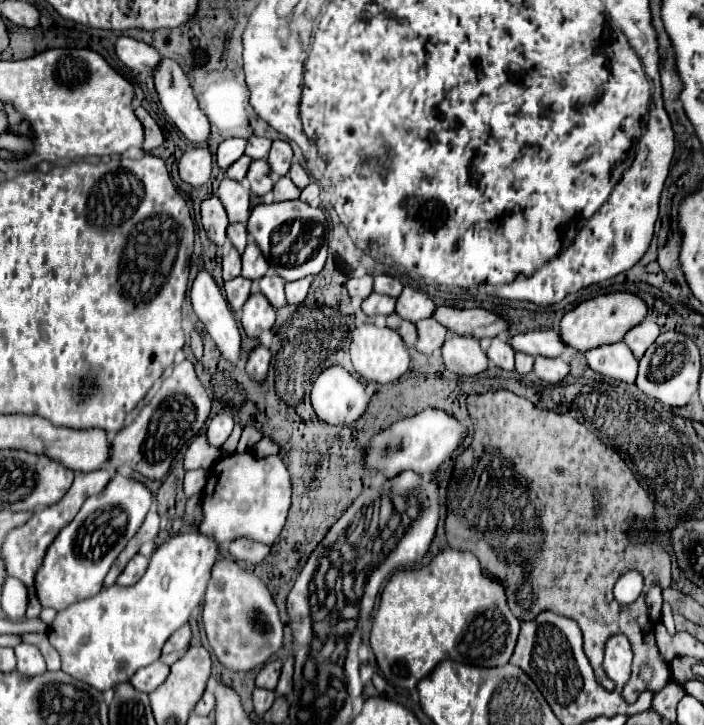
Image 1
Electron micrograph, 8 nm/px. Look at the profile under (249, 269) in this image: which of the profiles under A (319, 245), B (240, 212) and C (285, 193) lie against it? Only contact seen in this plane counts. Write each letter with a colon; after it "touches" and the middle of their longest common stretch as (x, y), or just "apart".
A: touches (259, 250)
B: apart
C: apart

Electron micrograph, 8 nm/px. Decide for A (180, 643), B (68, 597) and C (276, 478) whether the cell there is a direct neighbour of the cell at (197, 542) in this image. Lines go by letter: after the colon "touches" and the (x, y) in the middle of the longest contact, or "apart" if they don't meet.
A: touches (170, 636)
B: touches (81, 600)
C: touches (209, 536)

